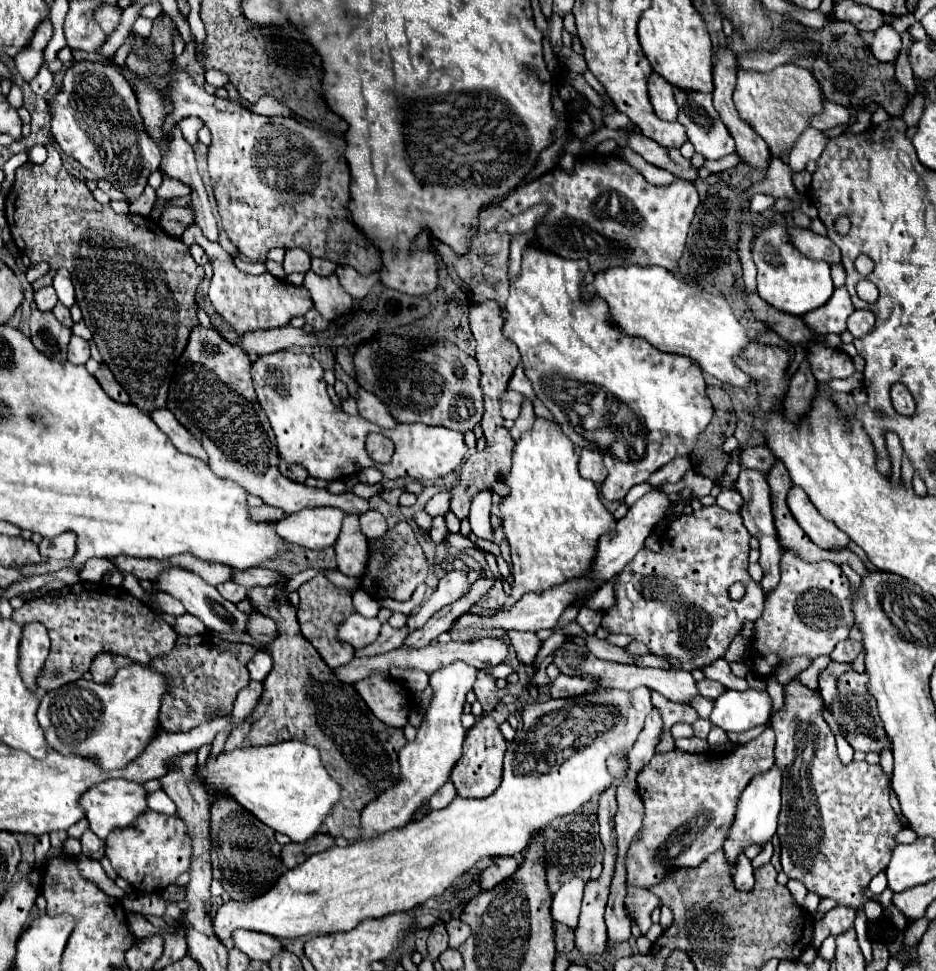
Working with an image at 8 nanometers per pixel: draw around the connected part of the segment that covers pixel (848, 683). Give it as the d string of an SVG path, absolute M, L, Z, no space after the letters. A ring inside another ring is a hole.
M857 672L841 674L837 678L837 696L835 696L833 704L827 706L827 710L831 712L835 722L843 728L843 736L853 746L853 750L861 750L865 754L867 752L881 752L881 750L891 748L891 740L883 730L883 722L877 714L877 702L869 694L867 682L869 682L867 674L857 674Z

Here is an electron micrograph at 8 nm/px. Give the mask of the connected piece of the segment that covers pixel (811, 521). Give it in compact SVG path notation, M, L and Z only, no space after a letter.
M793 486L787 496L787 504L797 520L797 524L805 530L805 534L823 550L837 550L845 548L851 540L845 532L841 532L833 522L825 520L819 510L811 504L807 494Z

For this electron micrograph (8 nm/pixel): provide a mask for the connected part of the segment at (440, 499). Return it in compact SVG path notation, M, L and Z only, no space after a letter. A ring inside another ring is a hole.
M450 490L437 493L428 501L424 510L432 517L445 515L450 508L451 496L452 492Z

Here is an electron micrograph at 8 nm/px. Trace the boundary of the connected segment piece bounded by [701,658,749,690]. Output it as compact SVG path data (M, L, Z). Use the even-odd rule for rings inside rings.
M719 658L717 662L711 662L711 664L703 666L701 672L705 674L705 678L717 680L717 682L721 682L725 688L733 688L733 690L747 690L747 688L749 688L743 678L737 678L737 676L731 672L731 668L729 668L729 664L727 664L725 658Z

